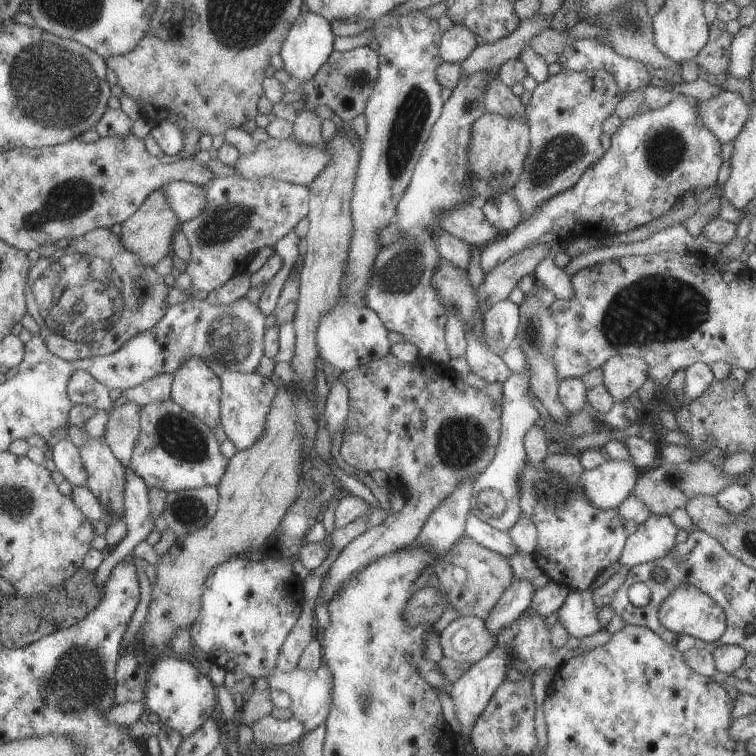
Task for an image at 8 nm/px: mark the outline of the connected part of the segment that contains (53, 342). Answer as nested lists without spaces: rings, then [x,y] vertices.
[[[99,228],[91,230],[78,238],[71,239],[66,248],[54,249],[54,253],[47,258],[39,258],[34,266],[28,271],[25,290],[25,301],[27,304],[27,313],[36,317],[36,324],[39,328],[39,336],[45,344],[46,350],[49,350],[54,356],[65,361],[73,361],[76,359],[85,359],[95,356],[104,356],[116,352],[121,346],[132,337],[144,332],[146,329],[152,328],[166,312],[168,304],[166,296],[170,291],[168,286],[169,279],[158,276],[151,266],[140,264],[138,259],[129,253],[119,243],[118,236],[111,233],[107,229]]]

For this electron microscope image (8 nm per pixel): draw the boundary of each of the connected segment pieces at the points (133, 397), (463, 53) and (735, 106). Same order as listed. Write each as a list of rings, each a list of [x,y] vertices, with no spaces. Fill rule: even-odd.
[[[162,373],[141,382],[138,386],[120,392],[125,402],[134,403],[141,408],[150,403],[159,403],[170,399],[171,373]]]
[[[453,25],[440,35],[438,45],[442,63],[461,63],[476,48],[474,34],[465,26]]]
[[[721,90],[715,98],[698,102],[698,106],[702,124],[721,144],[734,140],[748,120],[748,106],[737,92]]]

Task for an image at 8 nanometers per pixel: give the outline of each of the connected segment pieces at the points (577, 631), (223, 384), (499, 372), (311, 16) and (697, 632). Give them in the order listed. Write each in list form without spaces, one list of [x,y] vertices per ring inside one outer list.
[[[569,589],[556,614],[568,635],[579,640],[604,627],[603,620],[598,617],[598,609],[593,606],[592,592],[589,589],[575,592]]]
[[[226,369],[218,380],[220,383],[219,424],[223,428],[223,433],[237,451],[250,448],[263,435],[263,424],[271,400],[277,395],[276,388],[269,378],[264,378],[255,372],[241,373]]]
[[[472,329],[465,330],[464,336],[466,350],[463,356],[469,365],[469,371],[487,383],[502,384],[512,374],[505,362],[499,355],[490,352],[485,345],[482,345]]]
[[[311,12],[299,16],[287,32],[278,53],[283,61],[282,69],[289,74],[290,85],[308,82],[317,73],[317,70],[327,61],[329,54],[333,52],[333,37],[330,24],[325,18]]]
[[[688,583],[678,585],[659,604],[657,619],[667,631],[677,635],[691,636],[705,643],[718,640],[726,630],[723,610],[706,593]]]

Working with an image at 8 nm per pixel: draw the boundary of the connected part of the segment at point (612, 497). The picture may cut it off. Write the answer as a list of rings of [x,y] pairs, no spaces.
[[[607,459],[596,468],[584,470],[580,477],[583,495],[599,509],[617,509],[632,494],[638,478],[629,461]]]

